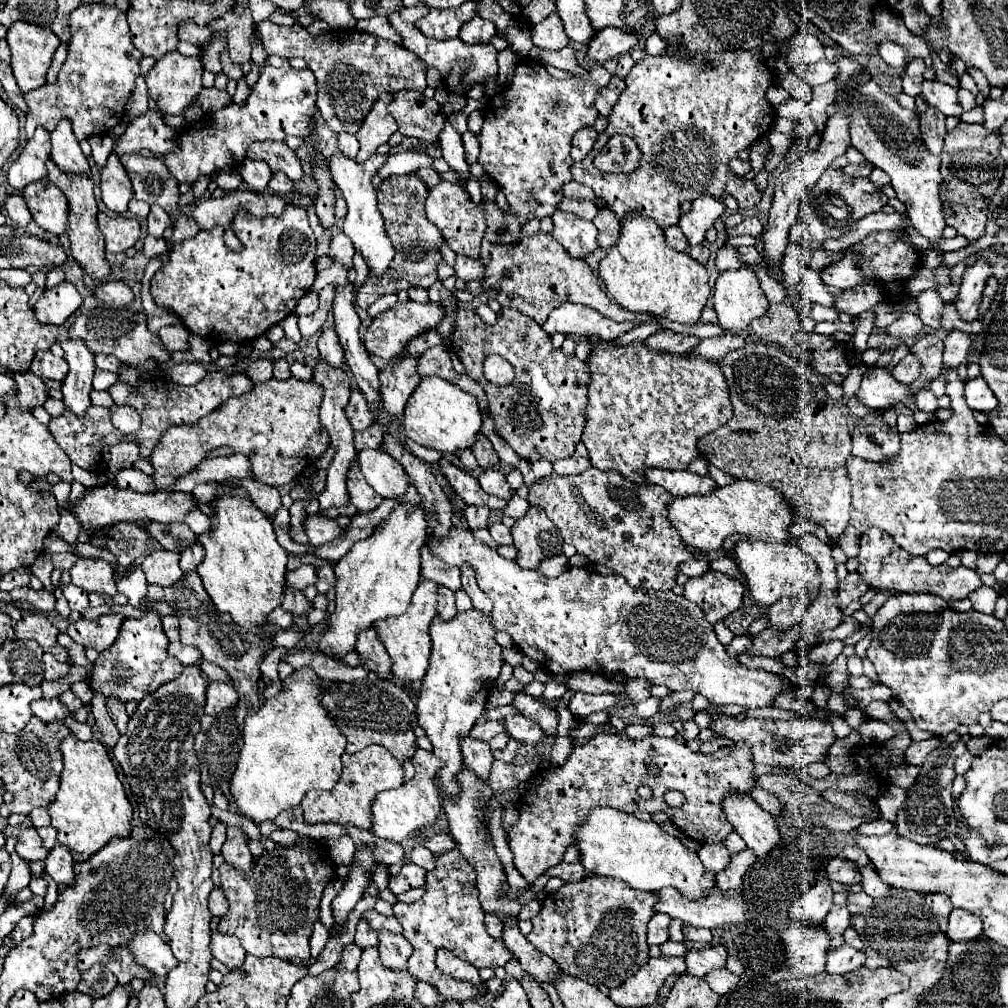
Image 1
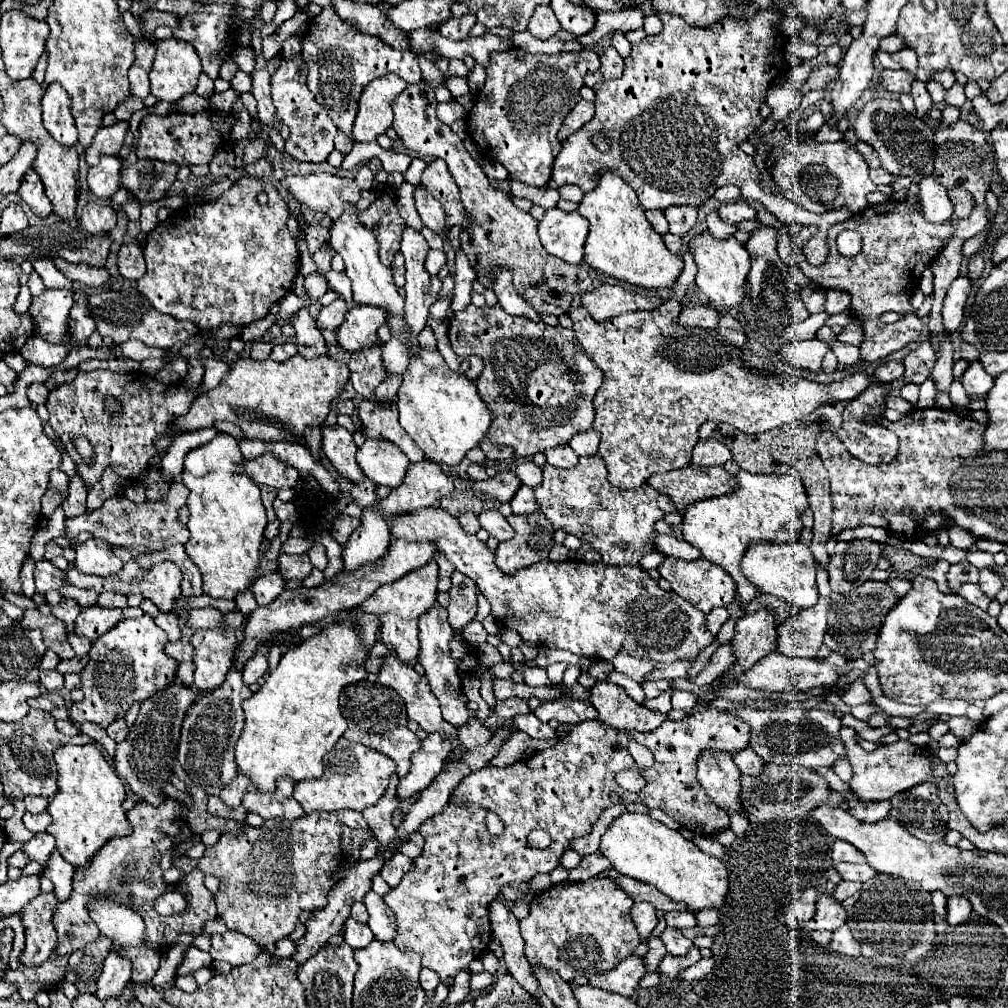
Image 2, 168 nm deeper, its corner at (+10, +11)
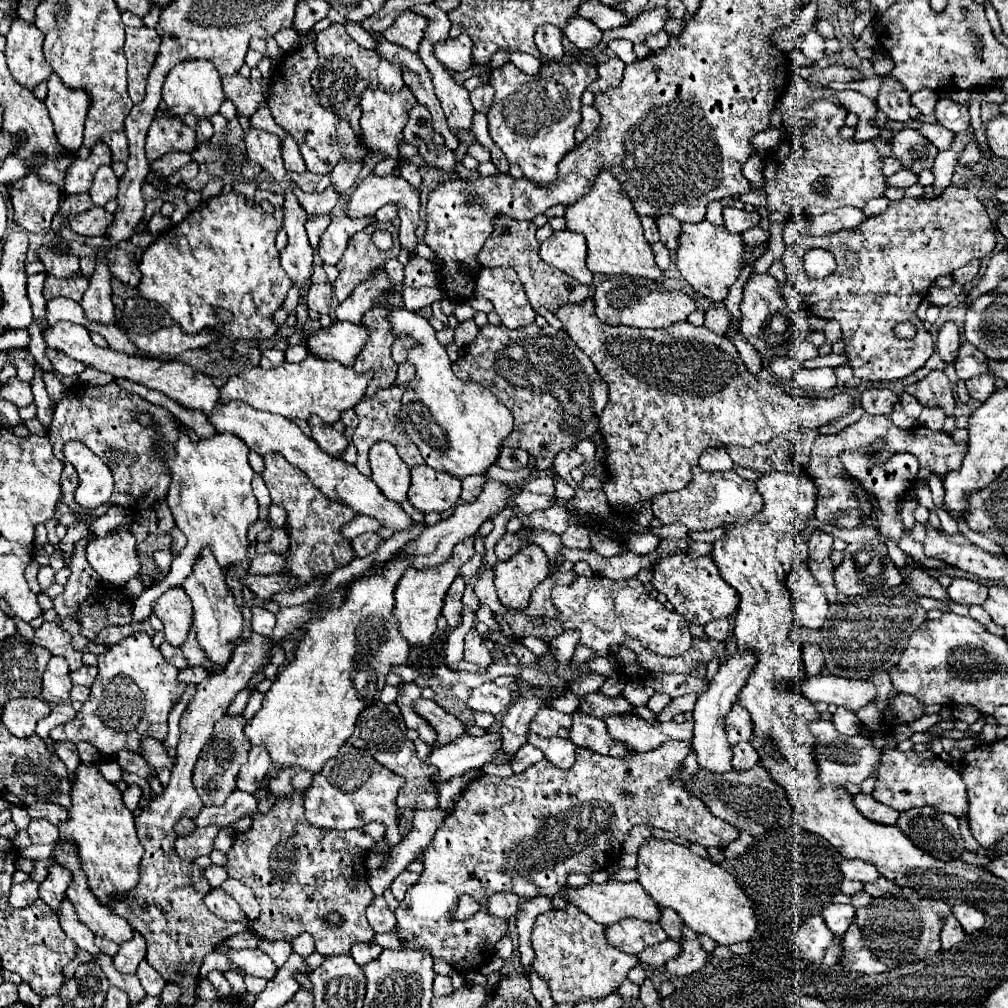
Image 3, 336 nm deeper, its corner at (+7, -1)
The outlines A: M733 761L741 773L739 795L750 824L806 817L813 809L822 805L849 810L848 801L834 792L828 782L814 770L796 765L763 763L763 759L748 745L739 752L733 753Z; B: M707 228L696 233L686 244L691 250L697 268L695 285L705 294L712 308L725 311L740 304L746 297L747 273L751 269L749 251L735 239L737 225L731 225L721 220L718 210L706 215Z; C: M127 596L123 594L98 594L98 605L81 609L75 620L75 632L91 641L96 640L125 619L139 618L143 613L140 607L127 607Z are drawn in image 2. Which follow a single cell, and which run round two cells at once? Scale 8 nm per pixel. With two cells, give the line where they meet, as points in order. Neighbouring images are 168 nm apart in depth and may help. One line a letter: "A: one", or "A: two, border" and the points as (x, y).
A: two, border (764, 763), (756, 775), (741, 774)
B: two, border (708, 228), (714, 236), (733, 235)
C: two, border (97, 605), (117, 608), (126, 607)

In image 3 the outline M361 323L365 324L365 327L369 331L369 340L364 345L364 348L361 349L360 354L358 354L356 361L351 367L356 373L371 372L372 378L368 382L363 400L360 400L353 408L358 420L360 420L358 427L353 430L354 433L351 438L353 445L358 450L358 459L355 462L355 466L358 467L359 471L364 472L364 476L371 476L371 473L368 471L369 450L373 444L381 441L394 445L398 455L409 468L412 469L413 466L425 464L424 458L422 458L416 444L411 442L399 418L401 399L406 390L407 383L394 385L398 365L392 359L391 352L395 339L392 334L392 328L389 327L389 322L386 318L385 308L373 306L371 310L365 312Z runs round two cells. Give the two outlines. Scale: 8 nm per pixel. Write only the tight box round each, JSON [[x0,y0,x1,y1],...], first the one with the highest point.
[[352,306,398,398],[351,383,425,476]]

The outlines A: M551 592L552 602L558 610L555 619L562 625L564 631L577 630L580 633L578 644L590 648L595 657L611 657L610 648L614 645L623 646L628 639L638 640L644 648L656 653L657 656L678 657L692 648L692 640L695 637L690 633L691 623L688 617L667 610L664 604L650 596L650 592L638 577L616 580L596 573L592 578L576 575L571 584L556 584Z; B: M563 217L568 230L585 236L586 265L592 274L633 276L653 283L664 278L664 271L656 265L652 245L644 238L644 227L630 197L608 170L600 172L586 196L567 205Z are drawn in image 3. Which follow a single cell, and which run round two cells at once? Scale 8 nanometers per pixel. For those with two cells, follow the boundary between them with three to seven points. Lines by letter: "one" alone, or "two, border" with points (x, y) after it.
A: one
B: one

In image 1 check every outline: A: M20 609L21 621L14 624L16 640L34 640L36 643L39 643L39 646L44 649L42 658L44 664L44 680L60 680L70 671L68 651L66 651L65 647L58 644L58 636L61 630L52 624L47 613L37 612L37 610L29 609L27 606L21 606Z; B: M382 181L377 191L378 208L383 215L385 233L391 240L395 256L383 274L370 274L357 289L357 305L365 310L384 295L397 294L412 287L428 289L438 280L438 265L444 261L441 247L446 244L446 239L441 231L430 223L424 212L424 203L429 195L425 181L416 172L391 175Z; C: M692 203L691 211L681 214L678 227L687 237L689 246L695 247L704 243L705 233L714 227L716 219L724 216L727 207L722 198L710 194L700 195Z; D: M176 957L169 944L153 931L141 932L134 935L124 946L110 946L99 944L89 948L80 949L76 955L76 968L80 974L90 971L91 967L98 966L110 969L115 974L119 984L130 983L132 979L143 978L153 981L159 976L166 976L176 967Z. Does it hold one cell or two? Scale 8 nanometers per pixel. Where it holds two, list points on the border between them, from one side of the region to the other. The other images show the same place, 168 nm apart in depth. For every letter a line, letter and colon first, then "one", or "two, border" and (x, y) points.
A: two, border (44, 652), (49, 651), (59, 660), (68, 662)
B: one
C: one
D: two, border (125, 944), (130, 948), (134, 960), (157, 976)

